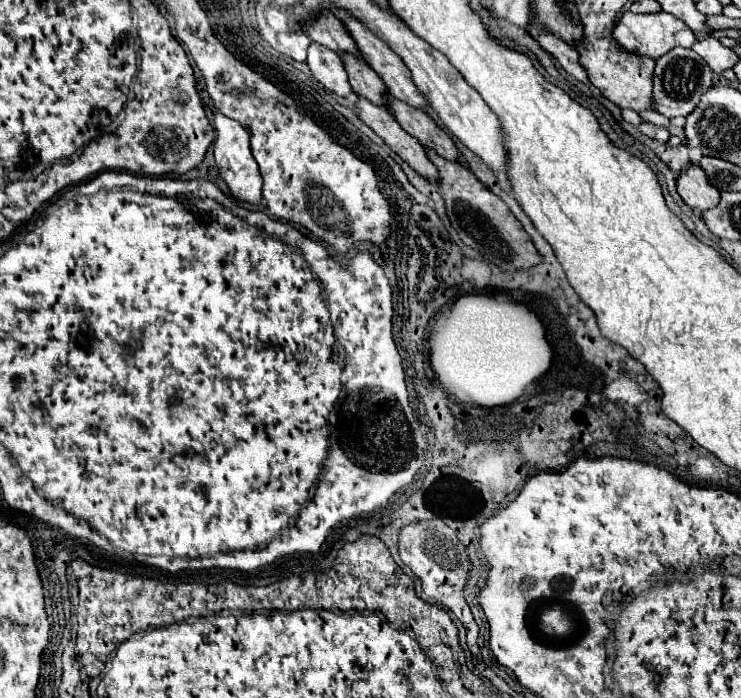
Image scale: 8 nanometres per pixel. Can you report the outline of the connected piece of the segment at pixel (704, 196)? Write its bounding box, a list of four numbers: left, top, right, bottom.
[677,165,719,209]

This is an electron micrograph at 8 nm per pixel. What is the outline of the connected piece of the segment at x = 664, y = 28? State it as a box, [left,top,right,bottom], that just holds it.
[613,11,697,59]

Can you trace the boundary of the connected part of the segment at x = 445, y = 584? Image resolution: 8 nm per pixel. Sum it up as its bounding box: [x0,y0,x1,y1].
[399,519,479,655]

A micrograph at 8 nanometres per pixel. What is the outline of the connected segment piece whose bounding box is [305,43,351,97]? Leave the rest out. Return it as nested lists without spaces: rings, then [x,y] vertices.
[[[311,43],[305,63],[309,65],[313,77],[319,83],[323,83],[329,91],[333,91],[335,95],[341,95],[341,97],[351,95],[351,85],[347,81],[345,65],[343,65],[341,57],[335,55],[331,49],[327,49],[319,43]]]

